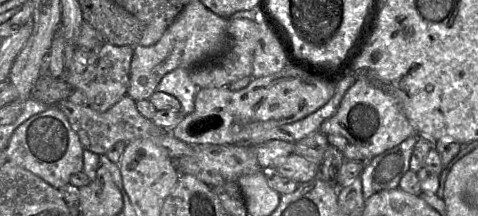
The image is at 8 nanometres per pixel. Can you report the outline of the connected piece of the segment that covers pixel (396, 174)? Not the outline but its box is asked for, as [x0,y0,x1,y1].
[359,135,417,200]

